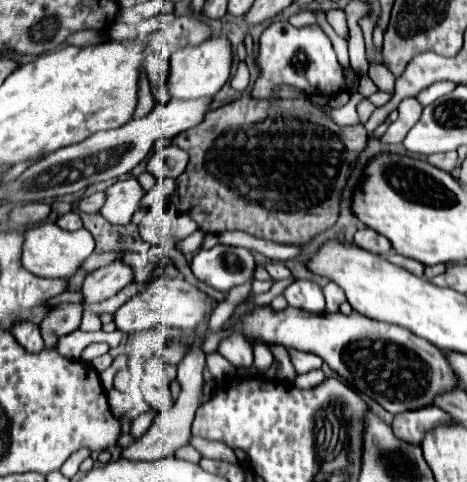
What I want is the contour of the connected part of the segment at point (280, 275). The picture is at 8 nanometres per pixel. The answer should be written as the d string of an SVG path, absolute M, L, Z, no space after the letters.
M267 262L267 264L265 264L265 270L269 272L269 276L271 276L273 280L285 280L285 278L291 276L289 268L287 268L283 262Z

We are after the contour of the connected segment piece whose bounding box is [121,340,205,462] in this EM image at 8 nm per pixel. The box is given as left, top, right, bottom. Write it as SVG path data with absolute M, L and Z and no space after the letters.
M197 340L193 350L177 366L177 382L181 384L181 394L179 394L177 402L173 404L173 408L167 410L167 412L157 414L155 420L153 420L153 426L137 442L123 448L121 458L135 460L135 462L139 462L139 460L159 460L159 458L165 458L165 456L173 456L173 452L177 448L181 448L183 444L189 442L191 422L193 422L195 410L201 406L201 396L203 396L203 386L205 386L205 380L201 376L203 366L205 366L205 354L199 350L201 342L203 340Z

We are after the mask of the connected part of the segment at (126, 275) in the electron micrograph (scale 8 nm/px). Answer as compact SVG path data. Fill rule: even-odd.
M113 262L109 266L89 272L79 288L83 304L97 304L115 296L121 288L133 282L133 270L123 262Z

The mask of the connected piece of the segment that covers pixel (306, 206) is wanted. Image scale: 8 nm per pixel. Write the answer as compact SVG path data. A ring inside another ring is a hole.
M245 94L239 100L225 104L213 112L207 112L207 116L203 118L203 122L199 122L195 128L189 128L187 132L181 132L179 136L173 138L173 144L177 144L179 148L189 152L189 166L187 170L177 178L177 194L179 194L179 212L191 216L197 224L199 230L203 232L225 232L225 230L243 230L249 232L253 236L259 238L267 238L273 242L285 242L285 244L307 244L307 240L311 240L313 236L325 232L327 228L331 228L337 218L339 218L339 202L343 196L343 190L347 186L347 180L357 164L357 154L363 148L355 148L355 152L351 152L351 156L347 156L347 160L343 160L343 148L347 148L347 144L343 144L343 140L339 140L339 136L335 136L335 132L339 132L339 126L325 116L325 112L313 104L307 98L299 98L299 100L255 100L253 96Z

